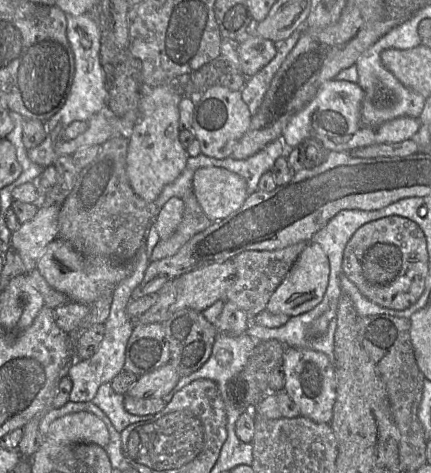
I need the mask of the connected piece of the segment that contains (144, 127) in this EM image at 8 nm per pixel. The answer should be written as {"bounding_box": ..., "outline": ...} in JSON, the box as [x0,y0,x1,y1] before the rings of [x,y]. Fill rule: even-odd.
{"bounding_box":[126,106,189,202],"outline":[[[163,106],[138,121],[128,139],[126,173],[133,191],[147,202],[154,202],[163,188],[185,169],[189,155],[179,140],[179,108]]]}

